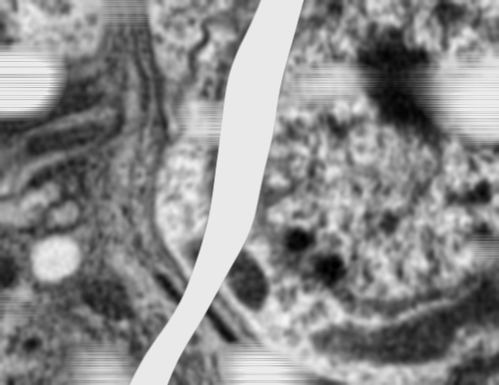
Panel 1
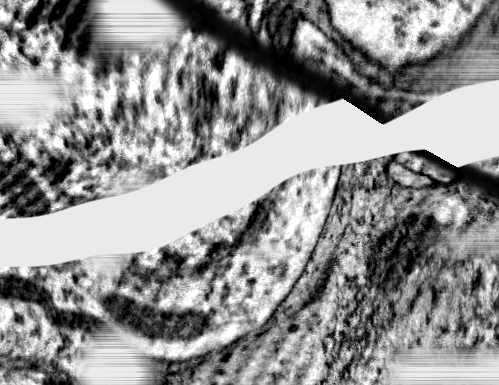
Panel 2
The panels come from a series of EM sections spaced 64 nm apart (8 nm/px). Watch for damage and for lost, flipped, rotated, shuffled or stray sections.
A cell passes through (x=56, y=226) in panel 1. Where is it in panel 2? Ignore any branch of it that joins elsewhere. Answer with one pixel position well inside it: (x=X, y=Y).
(x=416, y=181)

